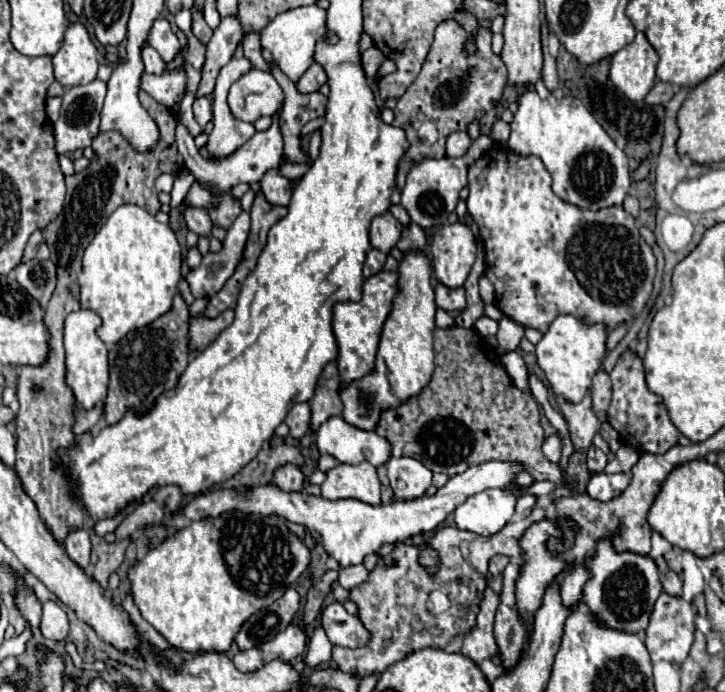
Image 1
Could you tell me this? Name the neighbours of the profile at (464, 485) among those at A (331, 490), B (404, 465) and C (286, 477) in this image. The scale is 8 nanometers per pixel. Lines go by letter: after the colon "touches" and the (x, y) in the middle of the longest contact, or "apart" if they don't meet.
A: touches (350, 498)
B: touches (409, 499)
C: touches (285, 491)

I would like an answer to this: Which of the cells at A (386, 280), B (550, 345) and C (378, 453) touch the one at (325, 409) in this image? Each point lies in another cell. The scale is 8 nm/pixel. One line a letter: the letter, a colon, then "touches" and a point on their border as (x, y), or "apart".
A: touches (338, 374)
B: apart
C: touches (327, 419)

